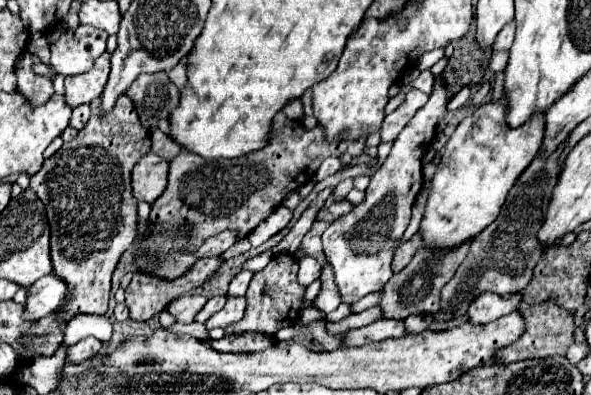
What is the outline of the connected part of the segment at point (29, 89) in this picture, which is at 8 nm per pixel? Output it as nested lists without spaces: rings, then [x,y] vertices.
[[[29,51],[18,58],[16,63],[17,90],[28,99],[32,107],[38,107],[54,95],[54,89],[52,89],[52,79],[40,77],[34,73],[33,64],[33,55]]]

